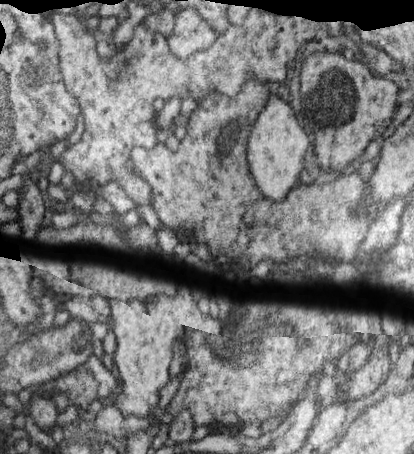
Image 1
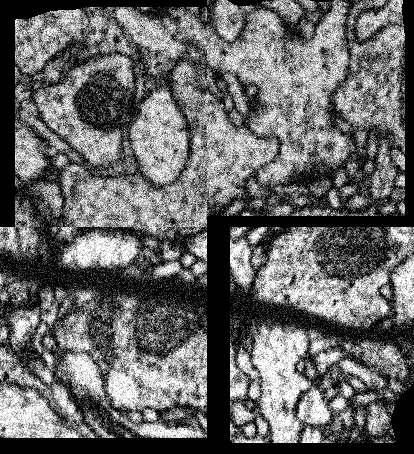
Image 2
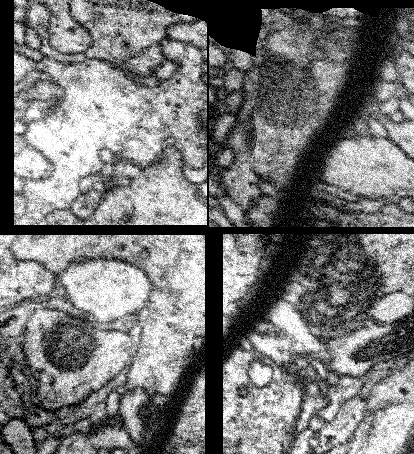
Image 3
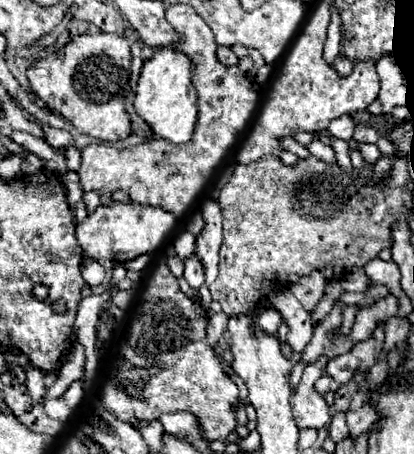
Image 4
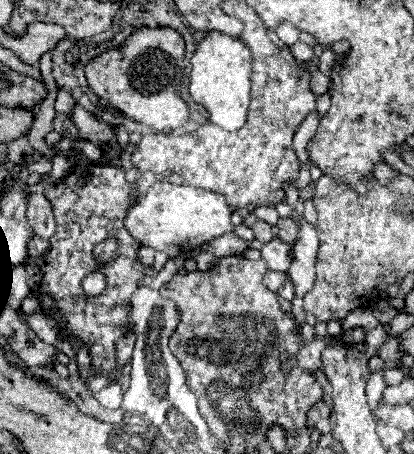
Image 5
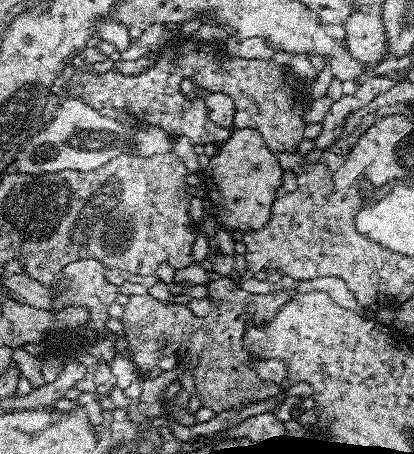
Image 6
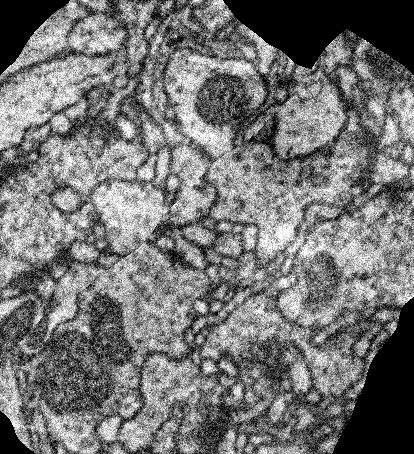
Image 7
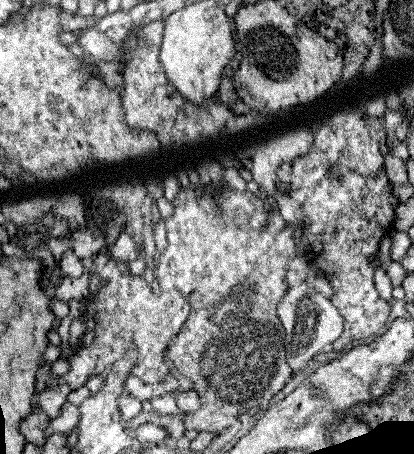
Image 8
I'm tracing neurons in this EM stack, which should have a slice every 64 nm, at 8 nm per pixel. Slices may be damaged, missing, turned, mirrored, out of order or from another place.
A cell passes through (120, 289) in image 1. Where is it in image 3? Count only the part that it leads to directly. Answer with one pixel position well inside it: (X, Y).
(308, 114)

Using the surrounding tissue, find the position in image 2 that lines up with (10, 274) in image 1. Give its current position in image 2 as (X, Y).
(403, 309)

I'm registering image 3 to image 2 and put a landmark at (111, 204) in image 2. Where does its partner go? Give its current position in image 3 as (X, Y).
(164, 352)

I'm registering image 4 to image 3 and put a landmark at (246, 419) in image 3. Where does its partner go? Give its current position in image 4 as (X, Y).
(13, 296)

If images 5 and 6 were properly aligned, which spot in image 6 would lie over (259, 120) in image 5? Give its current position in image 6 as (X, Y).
(356, 248)

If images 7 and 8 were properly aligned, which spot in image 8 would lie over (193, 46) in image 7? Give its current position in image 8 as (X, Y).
(331, 33)

